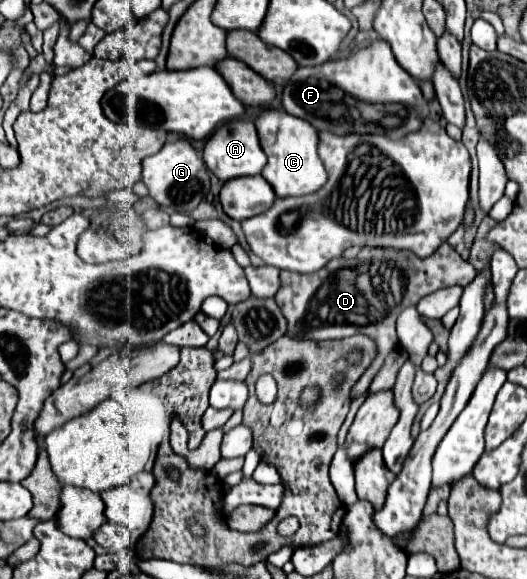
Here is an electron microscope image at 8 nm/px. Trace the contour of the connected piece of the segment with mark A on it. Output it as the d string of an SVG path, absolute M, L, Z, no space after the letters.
M244 120L244 122L220 126L220 130L216 130L216 134L212 134L212 138L204 146L204 162L222 182L228 182L232 178L240 178L240 176L260 174L266 164L266 156L260 148L258 132L256 132L254 124Z

